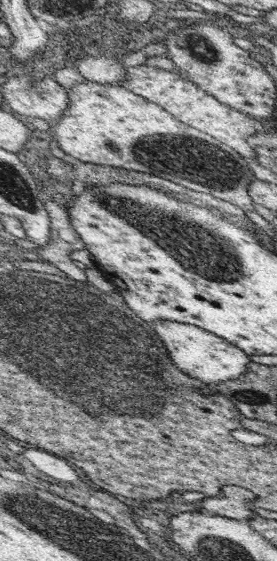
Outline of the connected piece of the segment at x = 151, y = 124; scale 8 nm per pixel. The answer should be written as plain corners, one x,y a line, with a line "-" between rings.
86,80
76,83
67,90
70,107
64,116
53,124
52,139
55,145
70,158
93,164
106,164
124,170
142,171
178,183
182,187
202,191
226,201
244,212
253,212
253,199
248,193
248,185
254,181
254,170
248,159
237,151
213,139
210,135
193,129
175,119
162,107
131,93
116,83
102,83

